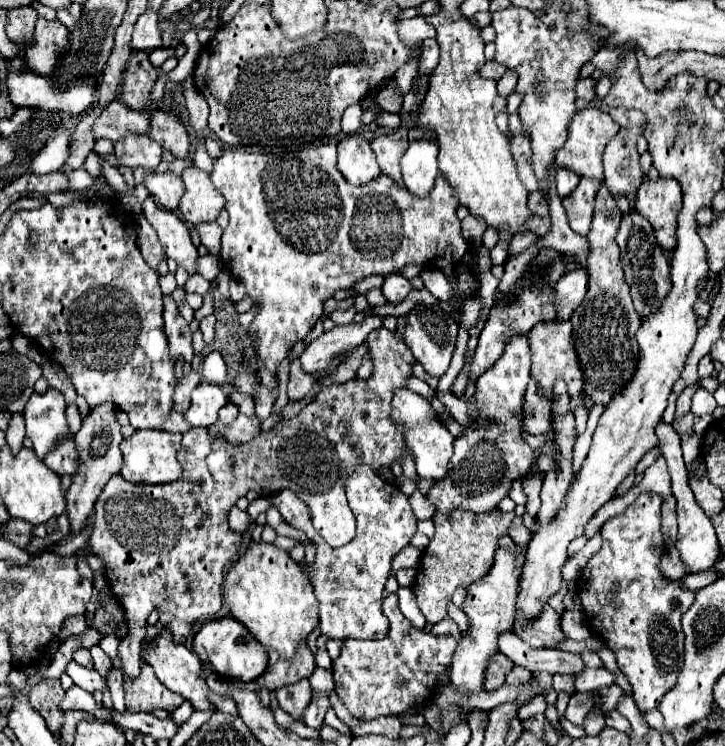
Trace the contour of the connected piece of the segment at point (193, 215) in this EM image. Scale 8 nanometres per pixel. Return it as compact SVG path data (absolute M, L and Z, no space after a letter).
M192 165L192 167L186 167L186 169L184 169L182 179L184 179L184 187L186 187L186 191L184 191L184 195L182 195L178 207L180 207L182 215L184 215L184 219L186 219L188 223L214 221L214 219L218 217L218 213L222 211L226 199L212 187L212 183L210 183L210 175L208 175L206 171L202 171L202 169L198 169L198 167Z

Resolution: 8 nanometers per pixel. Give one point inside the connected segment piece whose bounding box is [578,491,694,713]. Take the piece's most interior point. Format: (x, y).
(628, 602)

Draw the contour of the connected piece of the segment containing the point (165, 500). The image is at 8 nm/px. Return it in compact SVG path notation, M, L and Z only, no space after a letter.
M382 327L368 335L368 347L370 357L374 357L374 373L370 379L362 381L356 377L344 385L322 387L296 417L280 421L272 427L272 431L262 431L248 443L230 445L222 437L210 441L210 429L204 427L184 433L180 449L184 479L180 479L180 483L168 483L168 487L148 487L146 483L128 483L120 473L108 479L98 501L94 503L92 523L86 523L92 527L86 549L104 561L104 575L110 591L126 611L128 635L120 641L118 647L124 675L136 677L140 673L140 643L146 635L146 619L154 607L160 607L160 623L174 633L176 643L186 641L192 625L198 619L210 617L220 611L224 577L228 569L238 561L242 549L242 535L234 533L228 527L228 511L248 491L270 497L288 487L308 503L314 529L326 539L328 545L342 547L344 543L354 539L356 517L352 515L352 509L348 509L344 481L360 463L366 463L376 471L378 467L390 467L396 459L400 461L402 453L406 451L402 431L390 419L390 401L392 391L396 387L404 387L406 377L412 373L410 365L414 363L406 343L398 335Z

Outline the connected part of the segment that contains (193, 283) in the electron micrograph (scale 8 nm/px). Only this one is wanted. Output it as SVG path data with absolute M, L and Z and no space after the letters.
M194 273L194 275L188 277L184 289L186 289L188 293L200 293L200 295L206 295L206 291L210 289L210 281L206 281L200 273Z

